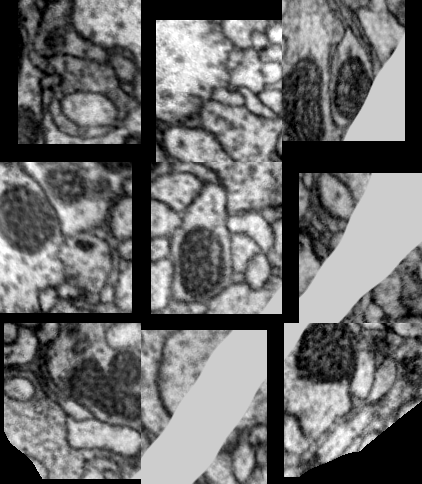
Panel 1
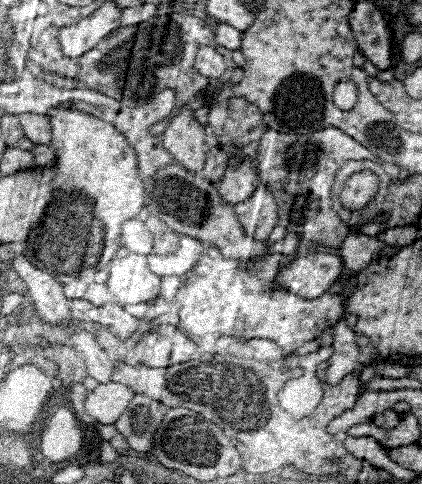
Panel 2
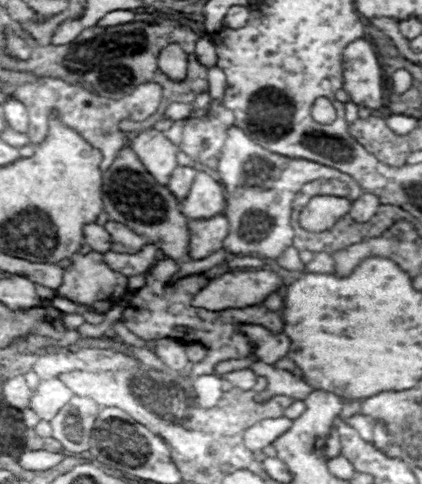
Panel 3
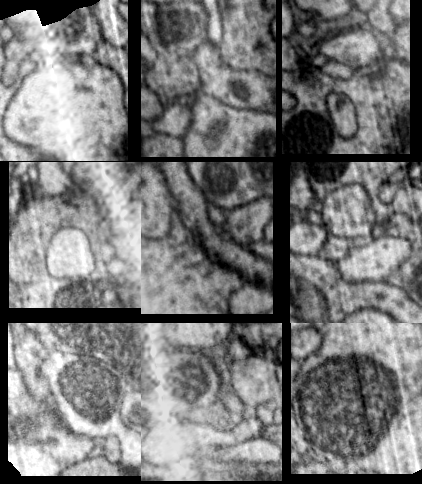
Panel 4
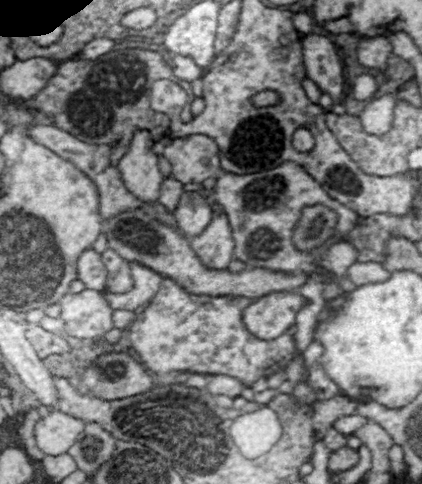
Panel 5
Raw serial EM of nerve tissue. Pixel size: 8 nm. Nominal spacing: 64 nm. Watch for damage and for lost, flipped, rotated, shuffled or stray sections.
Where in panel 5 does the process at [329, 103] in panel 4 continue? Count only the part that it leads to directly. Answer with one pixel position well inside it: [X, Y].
[265, 98]

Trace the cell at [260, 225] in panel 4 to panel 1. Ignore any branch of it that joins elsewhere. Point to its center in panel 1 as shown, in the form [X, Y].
[177, 189]

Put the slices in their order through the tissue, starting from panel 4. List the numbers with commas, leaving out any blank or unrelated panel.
4, 5, 2, 1, 3

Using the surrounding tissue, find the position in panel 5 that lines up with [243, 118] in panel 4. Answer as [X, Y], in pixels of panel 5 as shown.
[316, 194]

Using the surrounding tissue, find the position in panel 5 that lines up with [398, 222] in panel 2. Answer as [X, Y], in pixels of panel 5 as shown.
[353, 261]

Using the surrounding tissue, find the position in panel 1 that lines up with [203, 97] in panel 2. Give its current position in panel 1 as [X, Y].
[88, 307]

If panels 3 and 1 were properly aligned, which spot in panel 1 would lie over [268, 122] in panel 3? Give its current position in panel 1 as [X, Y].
[30, 215]

